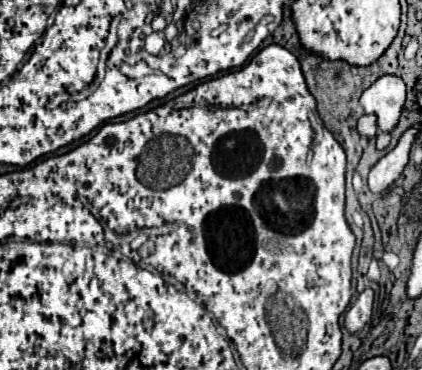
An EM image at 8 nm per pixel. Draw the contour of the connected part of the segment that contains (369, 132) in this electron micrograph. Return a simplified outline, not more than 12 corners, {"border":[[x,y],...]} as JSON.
{"border":[[362,115],[358,119],[358,133],[374,139],[376,117]]}

